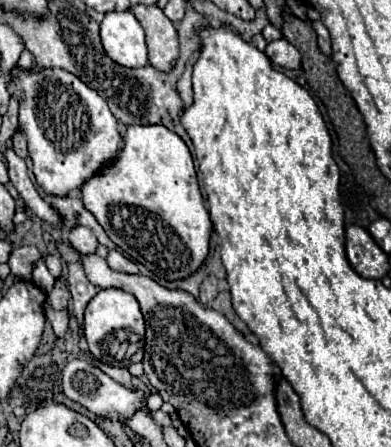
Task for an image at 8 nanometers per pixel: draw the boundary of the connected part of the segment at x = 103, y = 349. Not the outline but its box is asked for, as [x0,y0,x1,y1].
[84,288,144,368]

